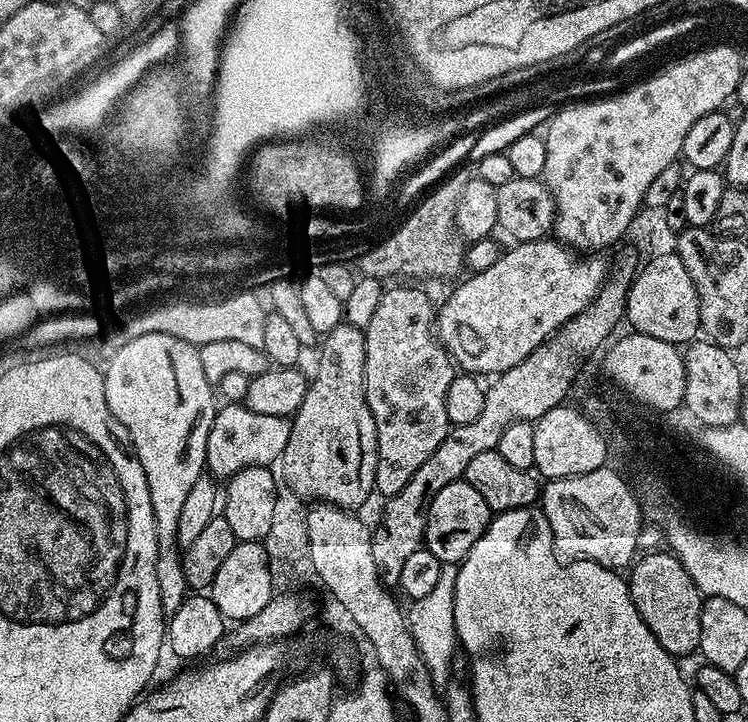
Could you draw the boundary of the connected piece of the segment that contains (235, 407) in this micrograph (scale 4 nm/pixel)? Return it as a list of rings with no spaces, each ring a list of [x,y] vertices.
[[[243,403],[228,404],[219,409],[210,426],[210,438],[206,438],[207,471],[216,478],[227,478],[238,474],[238,470],[247,468],[266,468],[275,465],[286,450],[286,442],[290,438],[292,422],[289,417],[274,414],[254,414],[254,410],[244,407]]]

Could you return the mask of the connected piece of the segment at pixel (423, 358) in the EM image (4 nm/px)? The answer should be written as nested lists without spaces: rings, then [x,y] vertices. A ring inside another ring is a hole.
[[[385,287],[370,322],[362,331],[366,354],[364,389],[376,427],[375,491],[387,498],[398,494],[398,490],[402,490],[402,486],[414,478],[418,466],[422,466],[422,462],[426,462],[426,458],[430,458],[430,454],[442,446],[442,438],[446,438],[450,425],[444,399],[454,375],[454,361],[434,331],[434,304],[432,308],[427,294],[420,288]]]

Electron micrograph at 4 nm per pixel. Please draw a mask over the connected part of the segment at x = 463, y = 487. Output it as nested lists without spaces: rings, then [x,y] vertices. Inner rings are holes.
[[[462,478],[450,482],[450,486],[438,490],[434,502],[430,502],[430,514],[426,518],[423,547],[434,554],[442,564],[459,565],[465,560],[478,538],[488,528],[493,518],[493,511],[486,506],[486,498],[474,490],[474,486],[467,484]]]

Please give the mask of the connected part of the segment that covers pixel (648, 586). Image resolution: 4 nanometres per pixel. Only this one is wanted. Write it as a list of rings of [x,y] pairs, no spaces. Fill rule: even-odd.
[[[663,551],[652,552],[649,556],[641,555],[631,565],[632,576],[627,577],[628,589],[638,614],[642,614],[642,622],[650,626],[654,638],[662,642],[671,656],[683,658],[700,647],[700,615],[704,600],[696,589],[697,581],[686,574],[677,556],[672,555],[671,551]]]

